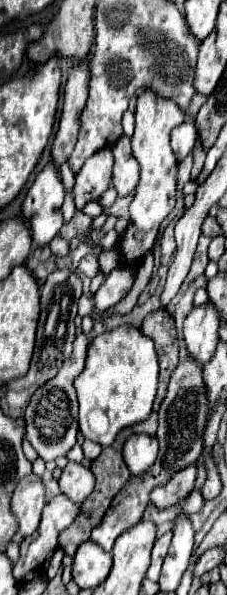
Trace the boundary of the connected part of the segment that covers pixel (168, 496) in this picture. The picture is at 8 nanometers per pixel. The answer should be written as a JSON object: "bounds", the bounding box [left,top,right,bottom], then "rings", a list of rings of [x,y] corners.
{"bounds":[150,465,196,507],"rings":[[[190,465],[186,471],[180,471],[178,475],[174,475],[164,487],[154,489],[154,495],[150,495],[150,501],[156,507],[168,507],[178,503],[178,499],[182,499],[182,495],[190,495],[190,491],[194,489],[194,479],[196,479],[196,465]]]}

